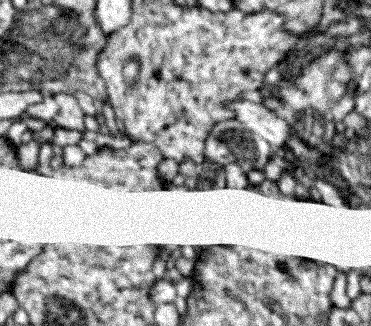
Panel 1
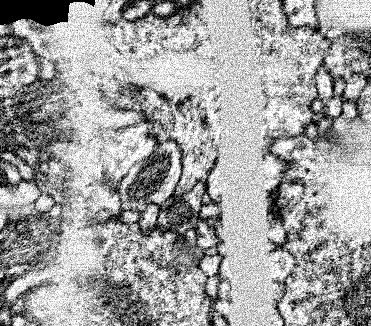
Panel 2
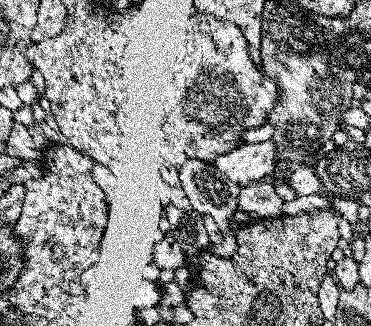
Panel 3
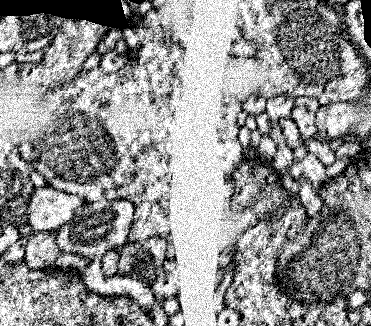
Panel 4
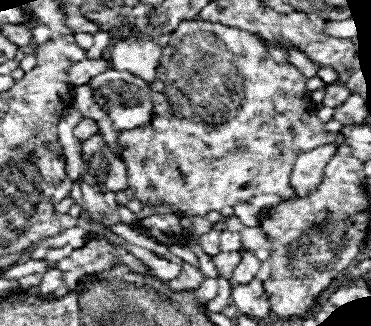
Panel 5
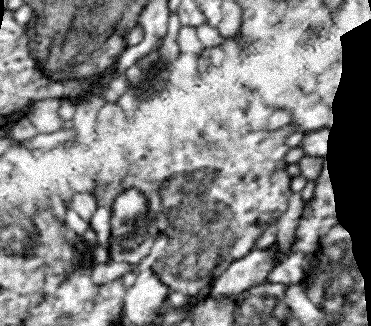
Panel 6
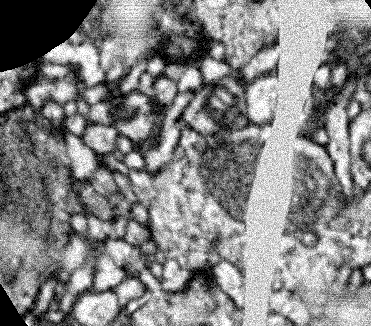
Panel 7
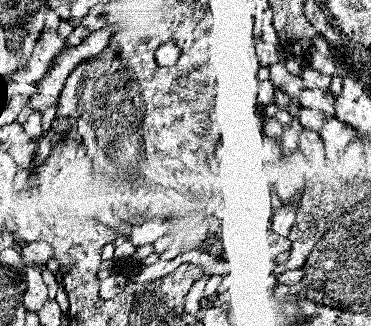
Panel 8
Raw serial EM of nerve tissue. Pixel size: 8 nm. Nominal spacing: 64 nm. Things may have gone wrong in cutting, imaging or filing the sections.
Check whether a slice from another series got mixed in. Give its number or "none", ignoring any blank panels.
none

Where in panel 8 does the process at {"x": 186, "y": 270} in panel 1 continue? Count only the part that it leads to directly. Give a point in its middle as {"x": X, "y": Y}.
{"x": 219, "y": 205}

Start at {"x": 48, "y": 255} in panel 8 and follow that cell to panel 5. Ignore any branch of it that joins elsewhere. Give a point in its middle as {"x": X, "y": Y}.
{"x": 20, "y": 35}

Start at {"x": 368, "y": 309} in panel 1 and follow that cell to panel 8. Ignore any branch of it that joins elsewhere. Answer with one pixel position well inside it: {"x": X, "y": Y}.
{"x": 50, "y": 317}

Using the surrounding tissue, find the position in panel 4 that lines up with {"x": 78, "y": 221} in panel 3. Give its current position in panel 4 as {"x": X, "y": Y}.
{"x": 255, "y": 232}

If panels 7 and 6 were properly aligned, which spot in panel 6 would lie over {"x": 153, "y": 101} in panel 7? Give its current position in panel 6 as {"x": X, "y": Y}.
{"x": 82, "y": 192}

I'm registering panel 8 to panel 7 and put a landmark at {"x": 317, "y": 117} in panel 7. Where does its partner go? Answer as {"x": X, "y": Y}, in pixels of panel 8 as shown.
{"x": 58, "y": 148}

